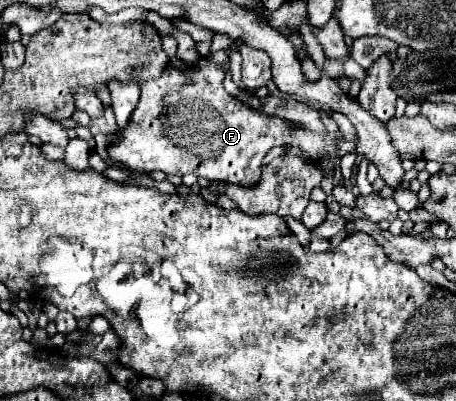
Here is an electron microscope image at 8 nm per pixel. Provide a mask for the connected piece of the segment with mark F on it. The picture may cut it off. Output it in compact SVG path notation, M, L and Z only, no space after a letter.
M207 63L195 69L165 67L157 79L143 81L141 99L135 111L131 113L129 123L123 129L119 129L119 133L109 143L107 151L113 163L119 163L139 173L151 173L151 171L163 171L167 175L195 173L199 177L205 177L207 181L229 181L243 187L253 185L257 183L257 179L261 179L261 161L267 155L267 151L273 147L283 147L283 145L297 147L303 151L303 157L307 161L321 159L321 153L327 151L331 161L337 165L333 137L327 131L325 133L309 131L303 125L295 125L291 121L259 113L247 107L241 99L229 95L223 87L223 79L225 79L225 73L221 65Z

